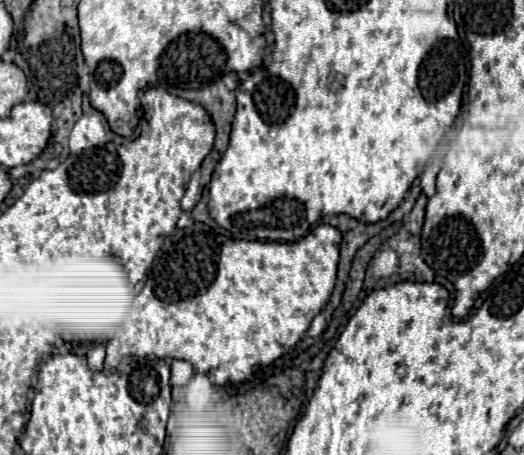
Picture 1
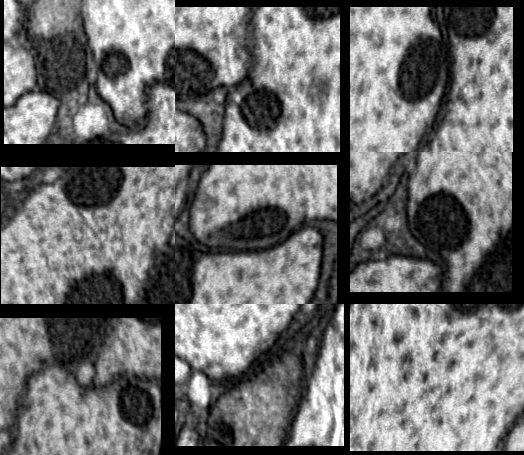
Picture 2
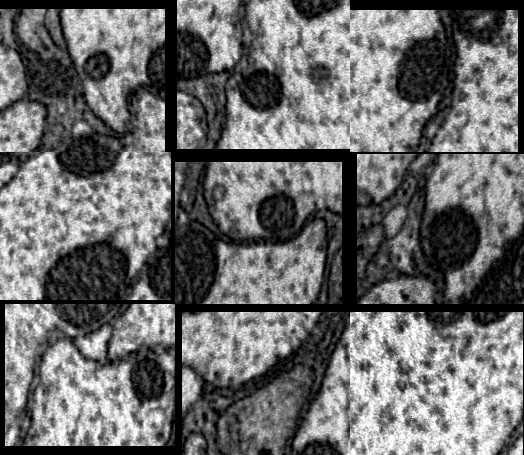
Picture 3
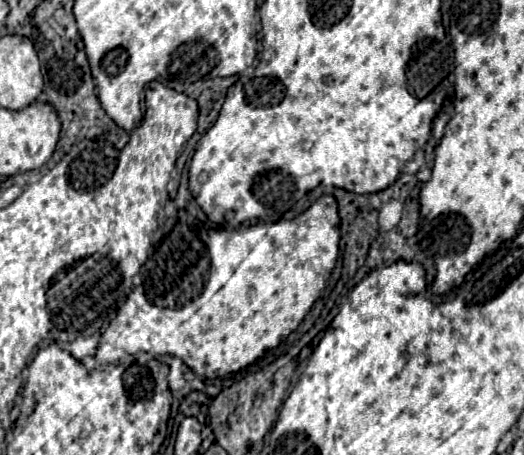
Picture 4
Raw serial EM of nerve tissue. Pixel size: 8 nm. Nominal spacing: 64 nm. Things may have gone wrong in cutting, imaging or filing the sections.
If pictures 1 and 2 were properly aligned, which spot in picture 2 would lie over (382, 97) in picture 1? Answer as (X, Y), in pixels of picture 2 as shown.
(364, 103)

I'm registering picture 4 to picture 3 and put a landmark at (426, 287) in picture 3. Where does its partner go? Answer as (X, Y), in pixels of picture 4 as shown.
(421, 275)

